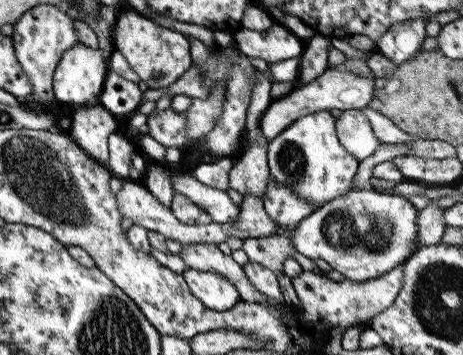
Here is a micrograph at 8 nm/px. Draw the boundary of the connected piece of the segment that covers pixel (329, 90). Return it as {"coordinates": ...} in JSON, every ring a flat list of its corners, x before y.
{"coordinates":[[329,68,304,87,294,87,286,96,273,100,261,115,259,131,270,142,300,116,320,110,330,111,333,108,342,111,365,108,371,100,375,78,373,74,372,78,365,78,341,68]]}

